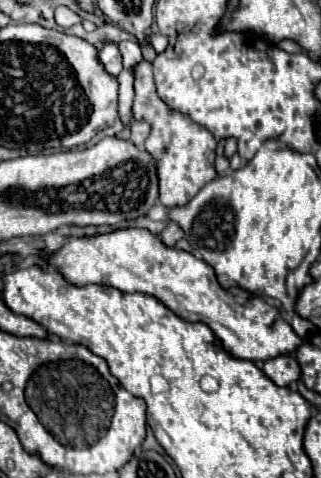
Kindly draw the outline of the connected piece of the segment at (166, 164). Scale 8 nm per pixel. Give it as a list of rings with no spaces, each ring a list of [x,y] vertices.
[[[143,60],[137,66],[135,76],[135,100],[133,100],[133,118],[147,120],[151,124],[151,134],[145,140],[145,148],[157,158],[157,176],[159,176],[159,202],[167,208],[179,208],[189,204],[189,200],[219,174],[215,170],[215,146],[217,140],[201,126],[193,124],[185,114],[171,110],[155,90],[151,62]]]

